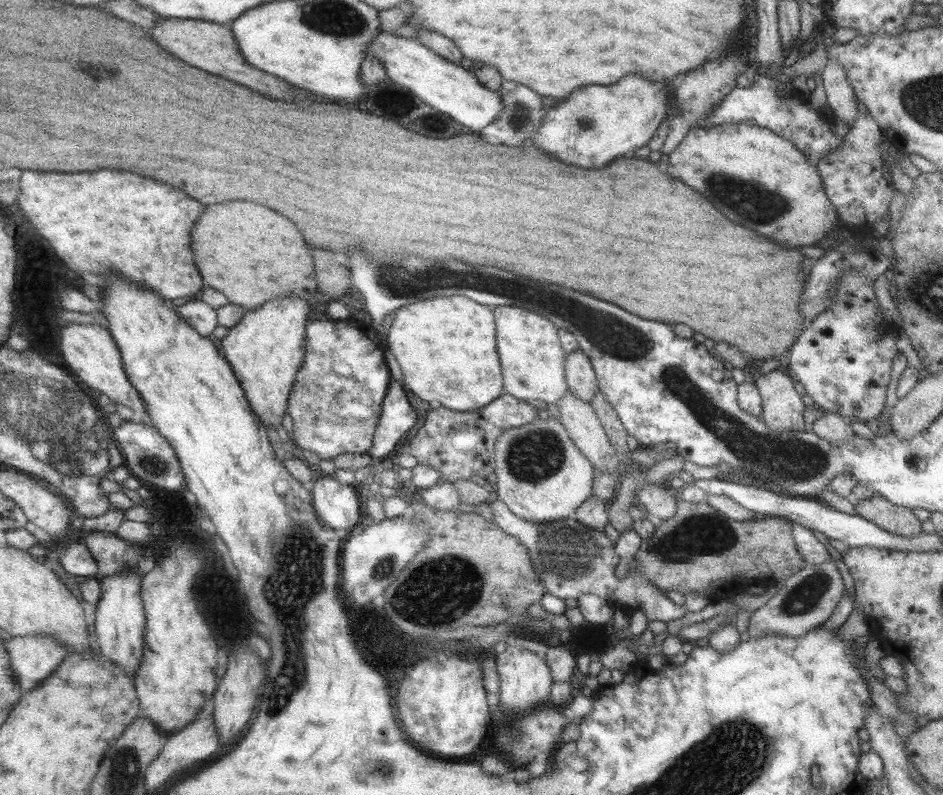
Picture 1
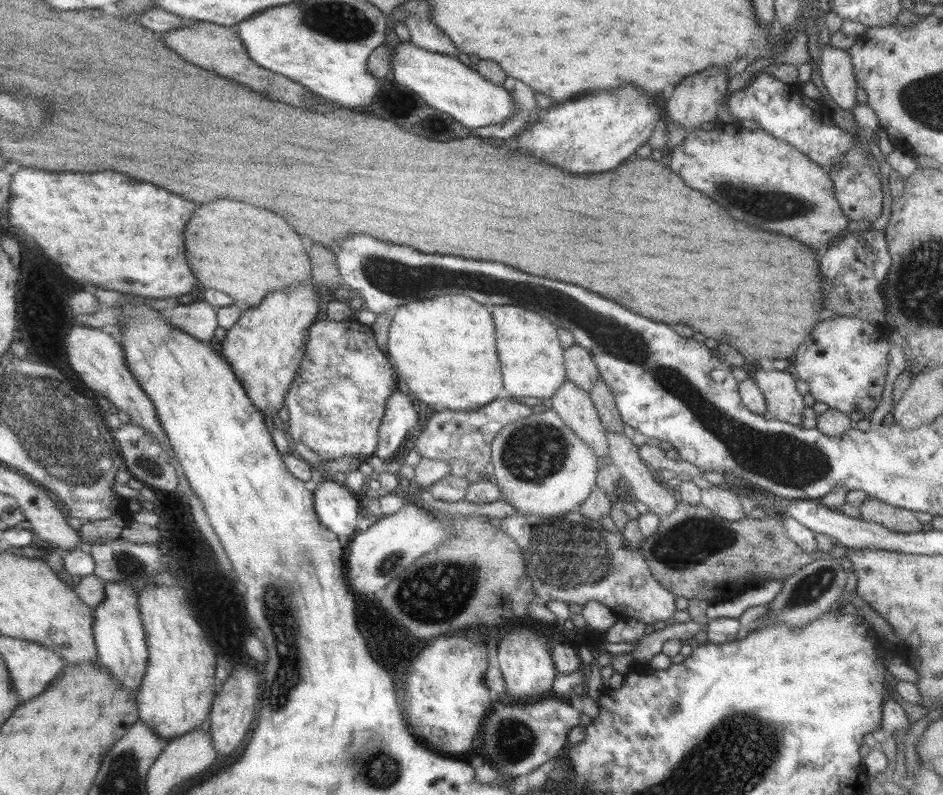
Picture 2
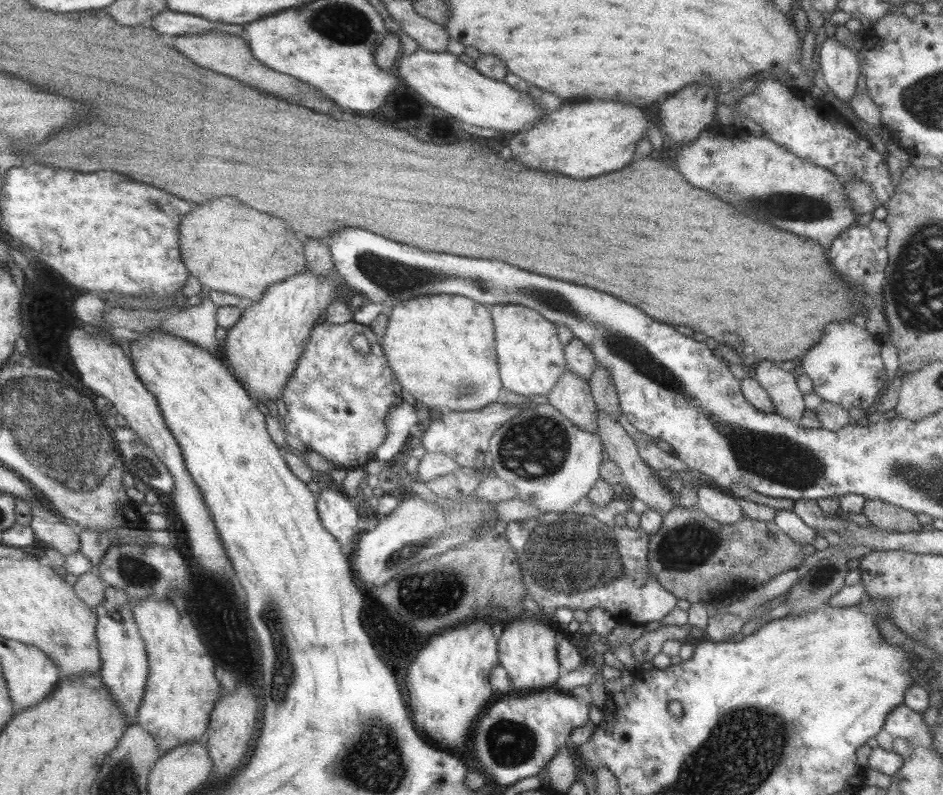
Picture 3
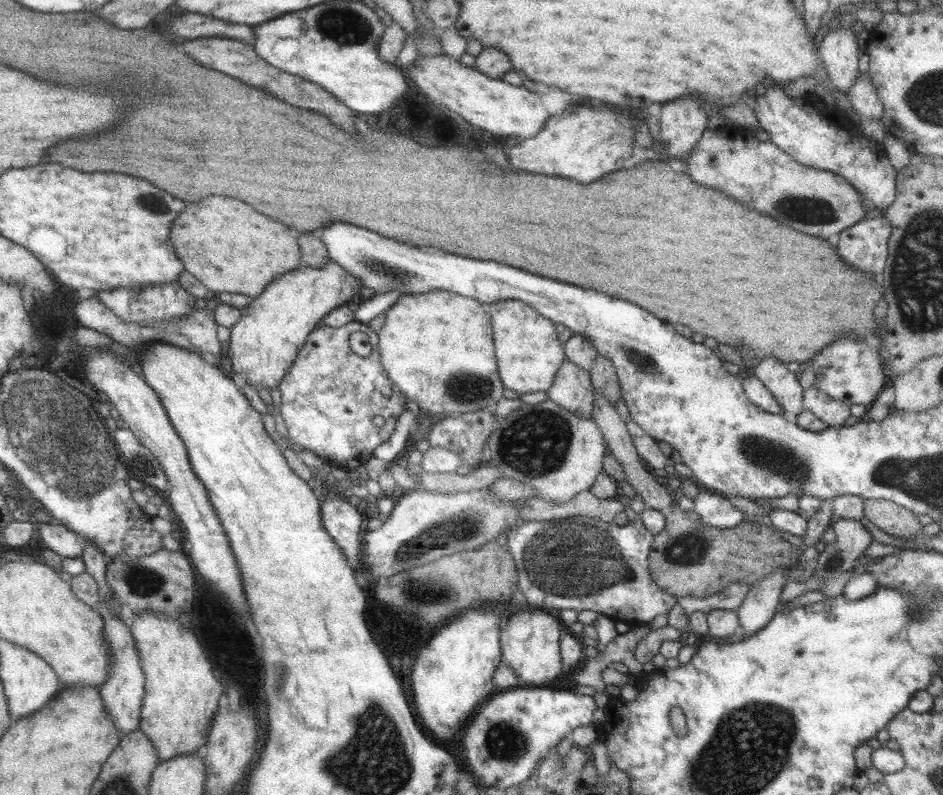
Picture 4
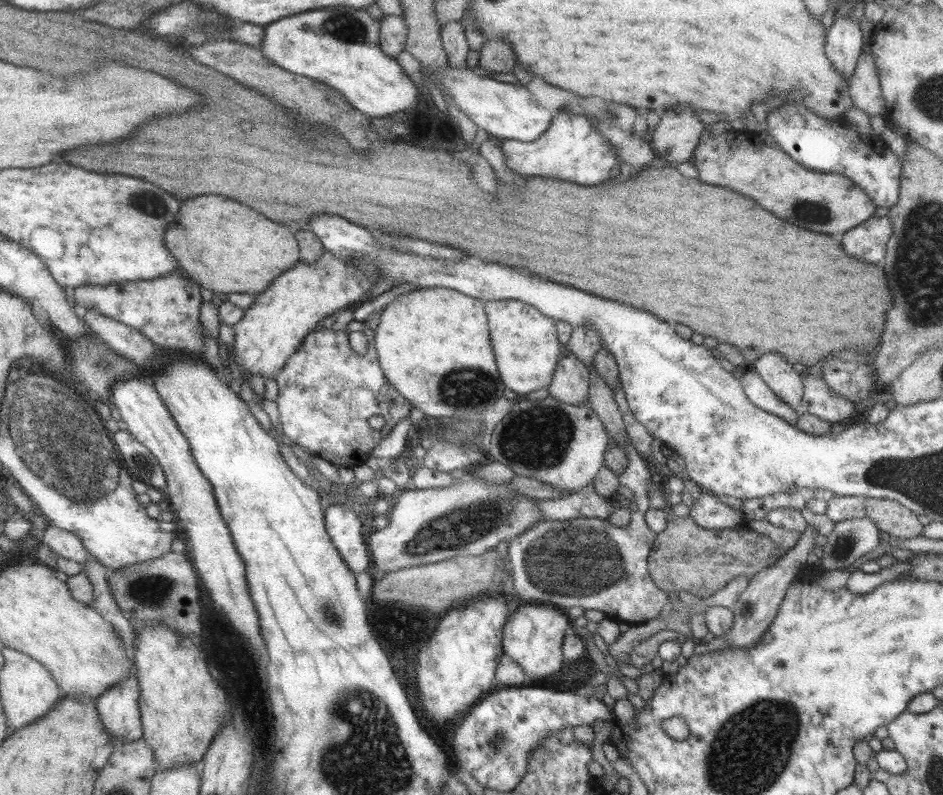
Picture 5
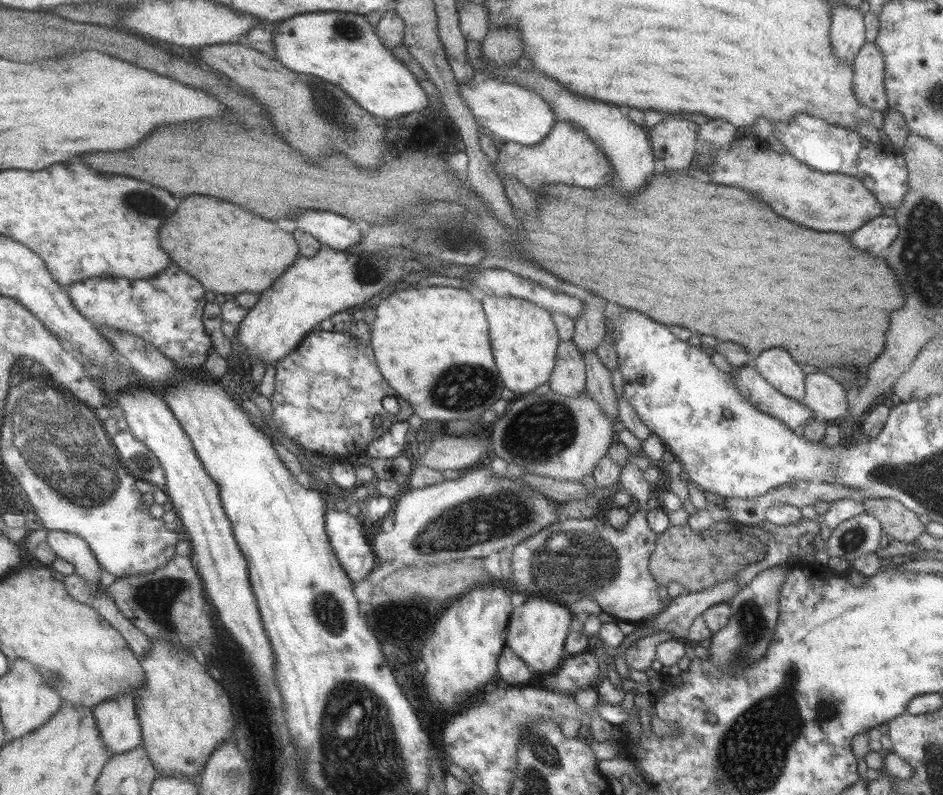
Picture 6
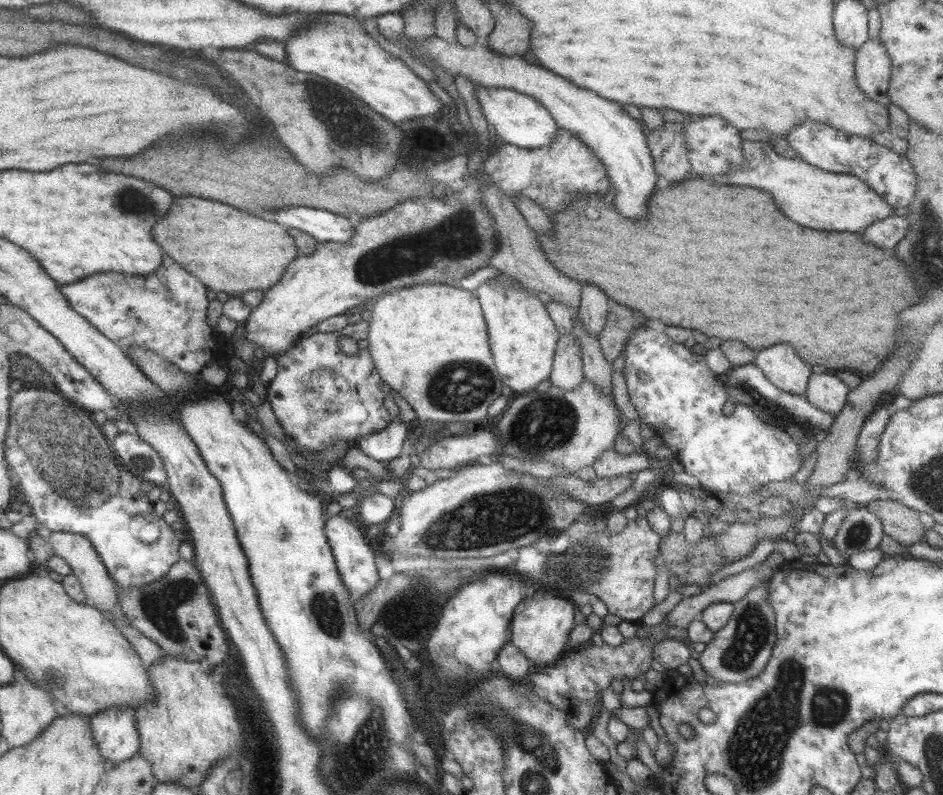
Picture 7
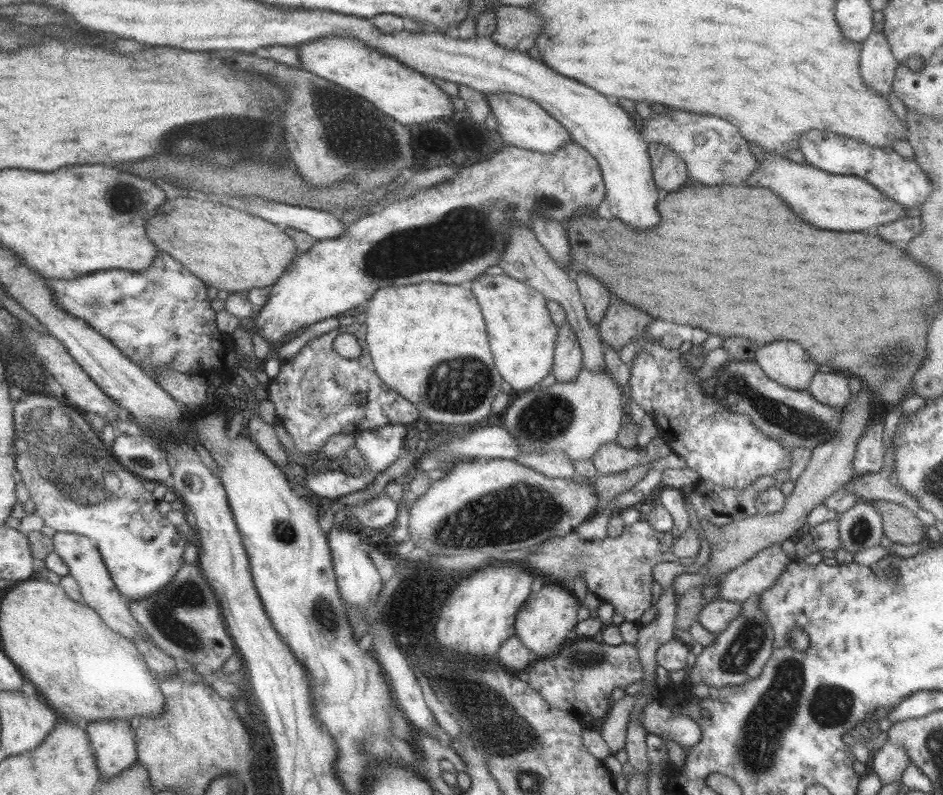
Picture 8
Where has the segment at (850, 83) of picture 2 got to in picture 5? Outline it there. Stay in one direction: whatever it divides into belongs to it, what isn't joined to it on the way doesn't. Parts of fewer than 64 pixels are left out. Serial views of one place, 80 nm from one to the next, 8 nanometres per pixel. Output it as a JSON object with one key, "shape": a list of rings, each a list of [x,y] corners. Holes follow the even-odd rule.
{"shape":[[[847,16],[835,19],[826,32],[823,43],[827,60],[845,80],[851,78],[862,49],[858,23]]]}

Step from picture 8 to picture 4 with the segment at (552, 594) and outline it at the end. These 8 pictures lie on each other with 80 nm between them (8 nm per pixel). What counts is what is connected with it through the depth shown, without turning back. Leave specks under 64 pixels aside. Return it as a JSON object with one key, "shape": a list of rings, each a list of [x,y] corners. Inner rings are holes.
{"shape":[[[515,608],[499,633],[500,658],[522,684],[544,687],[563,671],[560,659],[560,632],[566,630],[556,613],[537,608]]]}

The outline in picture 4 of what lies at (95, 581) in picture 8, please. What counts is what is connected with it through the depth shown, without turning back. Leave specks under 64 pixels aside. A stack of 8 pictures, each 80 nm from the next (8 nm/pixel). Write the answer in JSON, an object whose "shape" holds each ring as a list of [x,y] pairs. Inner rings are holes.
{"shape":[[[33,520],[45,546],[57,551],[61,556],[75,558],[84,555],[85,541],[78,532],[60,524],[49,524]]]}

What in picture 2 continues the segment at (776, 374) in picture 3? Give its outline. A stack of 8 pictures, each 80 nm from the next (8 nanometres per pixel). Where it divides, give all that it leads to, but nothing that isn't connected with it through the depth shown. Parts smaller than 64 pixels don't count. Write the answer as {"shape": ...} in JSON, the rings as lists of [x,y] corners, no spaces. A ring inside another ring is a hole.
{"shape":[[[758,367],[753,380],[765,399],[765,418],[800,426],[806,405],[803,396],[795,389],[796,378],[788,370],[763,370]]]}

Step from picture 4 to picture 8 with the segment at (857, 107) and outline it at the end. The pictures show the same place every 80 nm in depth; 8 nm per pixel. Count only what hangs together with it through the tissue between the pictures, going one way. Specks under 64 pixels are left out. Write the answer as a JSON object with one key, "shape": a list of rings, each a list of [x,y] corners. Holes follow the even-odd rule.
{"shape":[[[881,32],[871,34],[860,43],[858,56],[860,77],[865,86],[887,99],[894,77],[896,60]]]}

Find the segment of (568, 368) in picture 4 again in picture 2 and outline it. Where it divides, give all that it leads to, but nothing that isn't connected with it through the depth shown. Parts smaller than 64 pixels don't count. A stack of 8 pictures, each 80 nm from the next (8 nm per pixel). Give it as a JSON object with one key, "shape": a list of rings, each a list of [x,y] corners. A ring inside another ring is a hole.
{"shape":[[[566,380],[549,400],[559,418],[593,451],[598,462],[609,462],[606,432],[588,393]]]}

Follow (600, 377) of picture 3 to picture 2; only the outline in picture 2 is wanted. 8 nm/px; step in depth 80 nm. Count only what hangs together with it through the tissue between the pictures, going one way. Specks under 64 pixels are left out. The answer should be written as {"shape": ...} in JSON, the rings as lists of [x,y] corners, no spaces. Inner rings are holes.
{"shape":[[[598,376],[596,383],[590,388],[588,395],[598,412],[598,417],[604,426],[604,430],[622,434],[624,422],[620,419],[611,391],[602,382],[600,376]]]}

